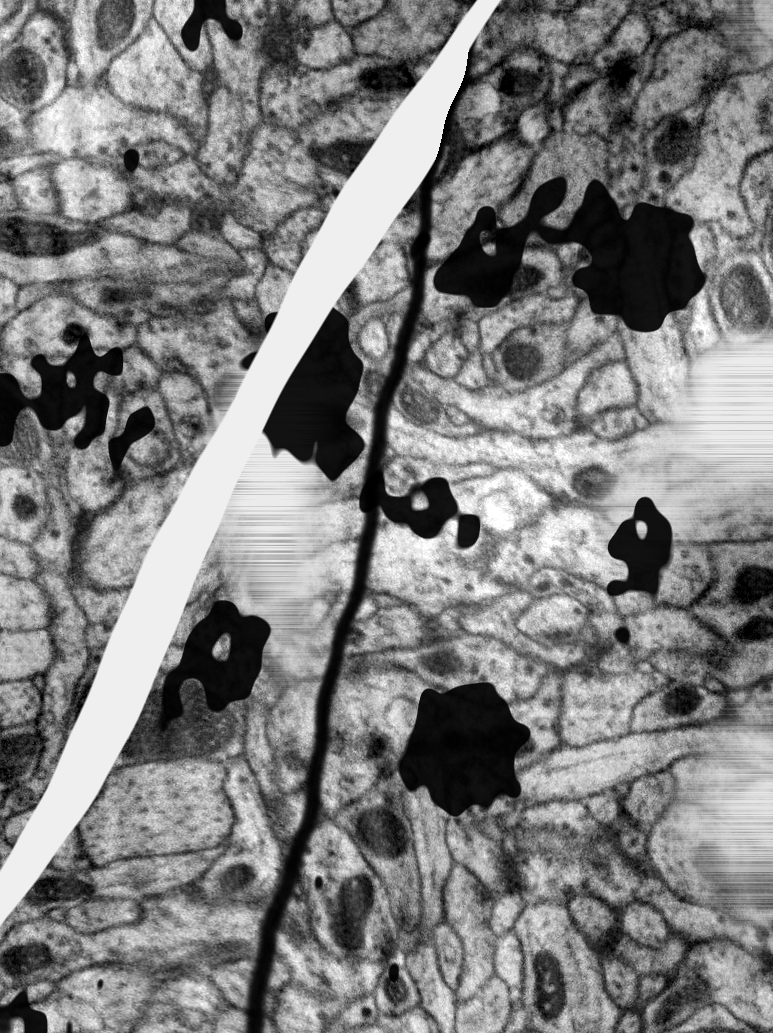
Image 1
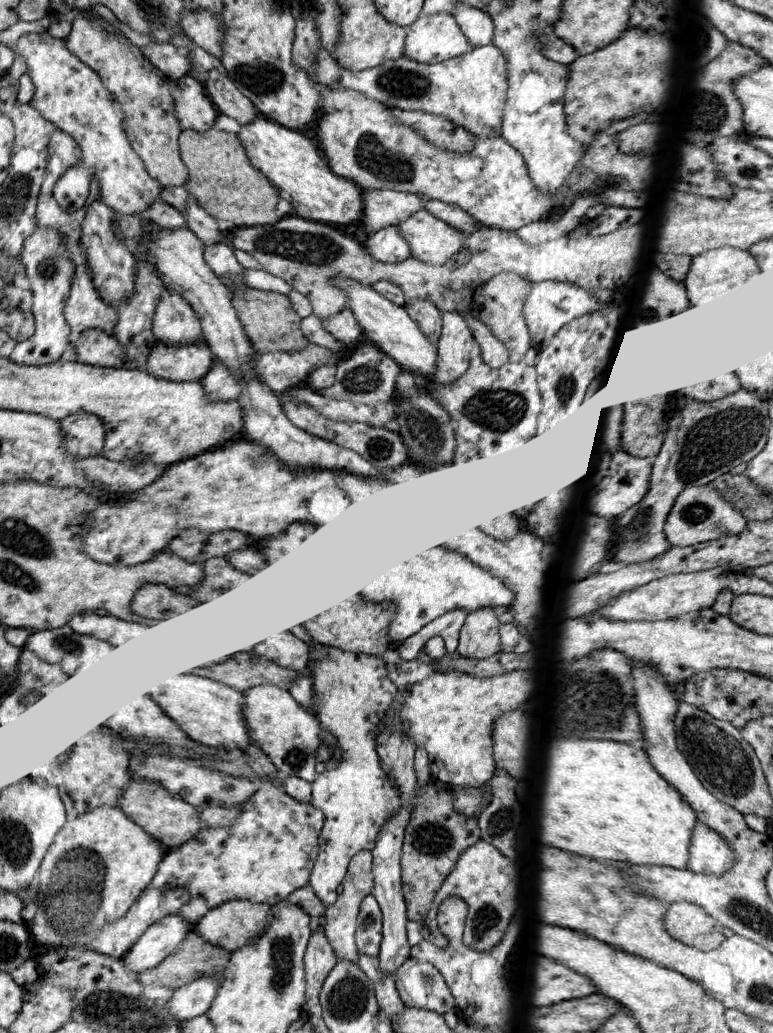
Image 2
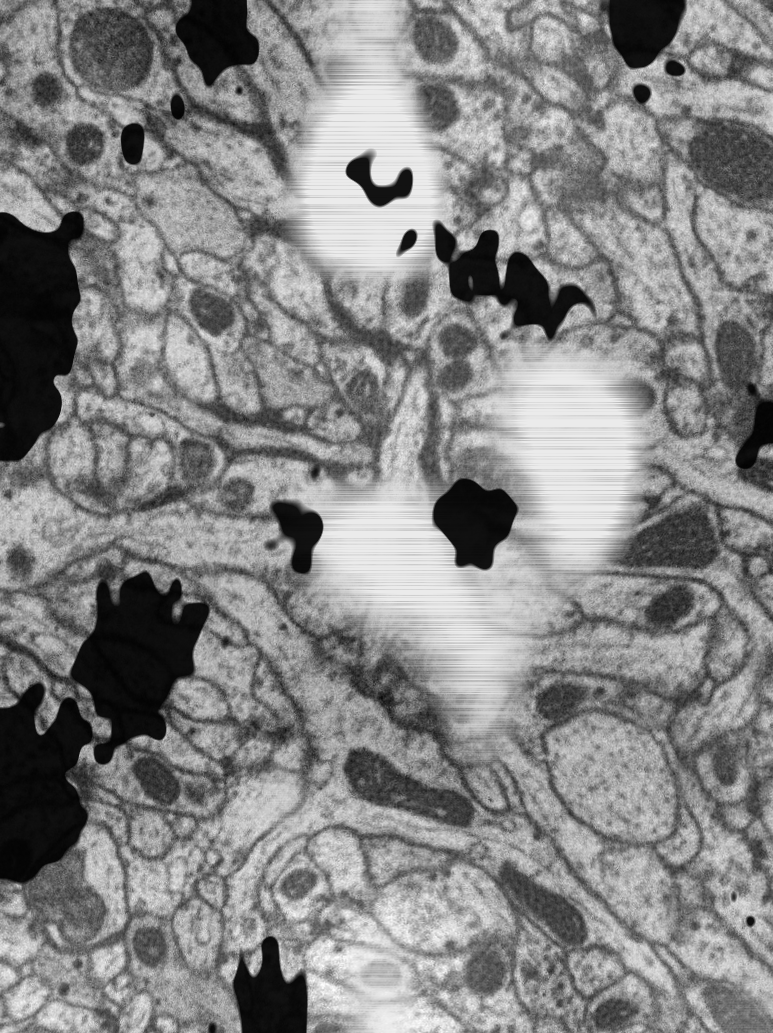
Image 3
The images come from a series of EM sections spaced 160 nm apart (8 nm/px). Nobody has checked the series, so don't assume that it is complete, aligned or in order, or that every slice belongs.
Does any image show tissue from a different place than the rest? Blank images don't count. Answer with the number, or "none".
none

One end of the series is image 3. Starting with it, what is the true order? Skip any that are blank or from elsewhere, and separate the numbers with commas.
3, 2, 1

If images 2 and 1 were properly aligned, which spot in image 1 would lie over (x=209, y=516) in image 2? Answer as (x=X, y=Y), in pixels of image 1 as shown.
(x=579, y=560)

